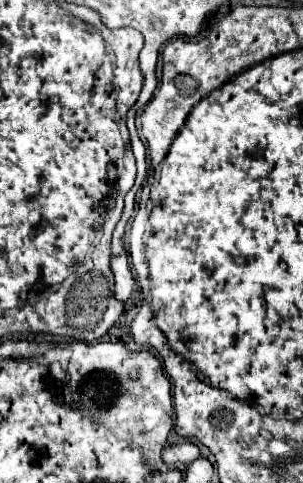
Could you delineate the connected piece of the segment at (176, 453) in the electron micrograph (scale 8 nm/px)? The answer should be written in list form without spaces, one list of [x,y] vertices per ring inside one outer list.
[[[179,441],[179,443],[163,447],[163,461],[169,467],[179,467],[179,465],[185,467],[191,461],[195,461],[197,457],[199,457],[199,449],[189,441]]]

